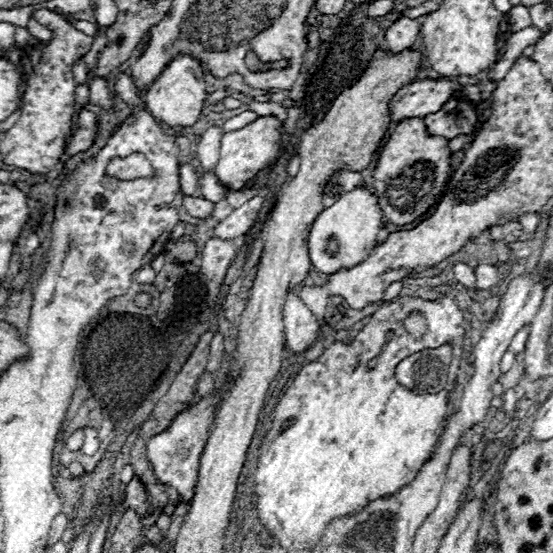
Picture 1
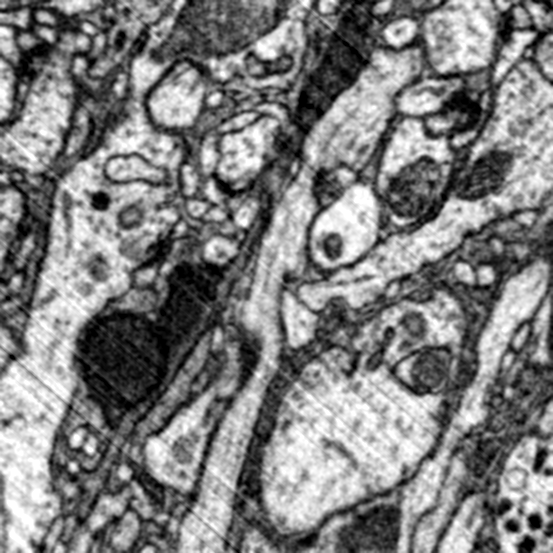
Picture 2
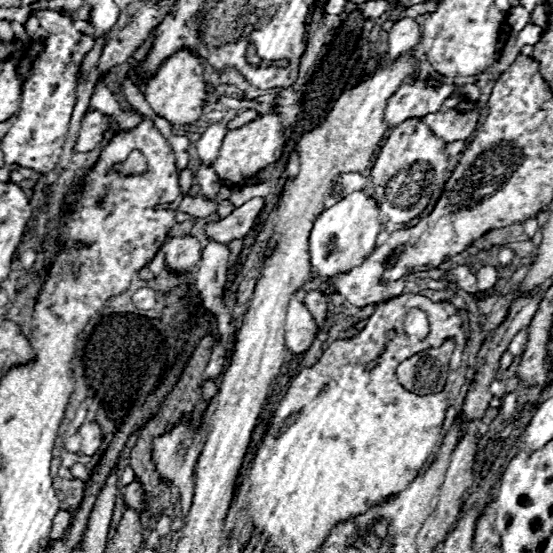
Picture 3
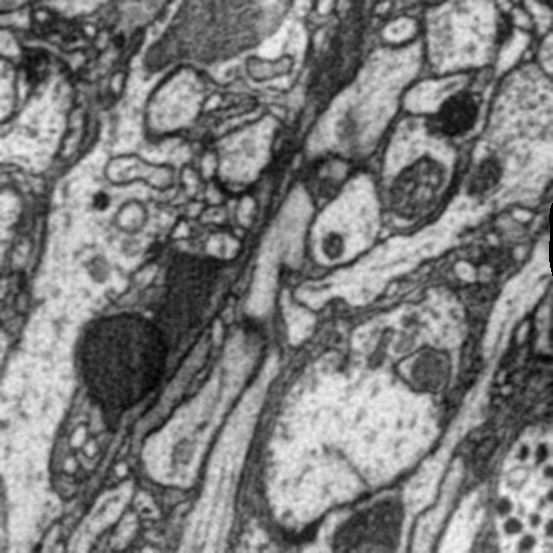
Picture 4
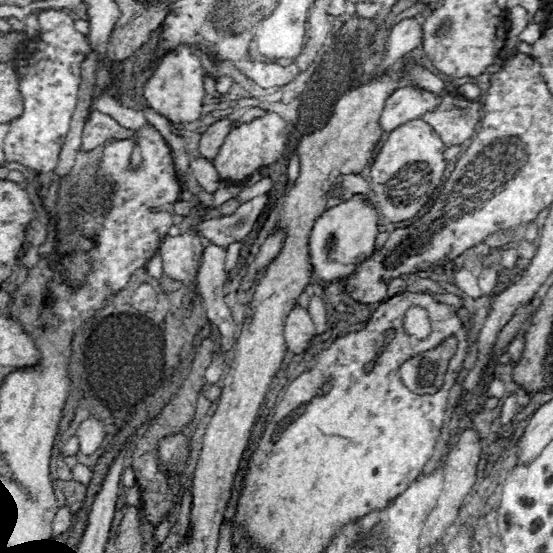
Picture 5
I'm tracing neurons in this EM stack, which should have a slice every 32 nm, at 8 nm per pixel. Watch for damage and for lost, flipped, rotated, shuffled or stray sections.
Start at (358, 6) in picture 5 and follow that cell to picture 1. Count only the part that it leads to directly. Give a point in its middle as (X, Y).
(382, 7)

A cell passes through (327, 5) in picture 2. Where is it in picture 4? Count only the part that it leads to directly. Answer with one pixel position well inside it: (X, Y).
(325, 5)

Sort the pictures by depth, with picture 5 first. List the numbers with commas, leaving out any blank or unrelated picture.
5, 3, 1, 2, 4

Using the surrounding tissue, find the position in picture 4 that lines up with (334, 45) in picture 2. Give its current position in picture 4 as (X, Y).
(334, 45)

